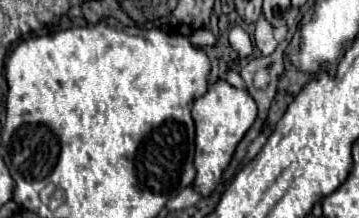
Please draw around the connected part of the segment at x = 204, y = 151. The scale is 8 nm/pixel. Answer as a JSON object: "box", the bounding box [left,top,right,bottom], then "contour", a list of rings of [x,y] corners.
{"box":[193,80,257,196],"contour":[[[217,80],[215,84],[209,86],[205,96],[197,98],[193,108],[193,120],[197,128],[197,138],[195,138],[195,190],[203,196],[215,190],[223,170],[231,162],[231,156],[235,152],[235,146],[239,140],[245,136],[245,132],[251,128],[257,116],[257,104],[251,98],[251,94],[245,88],[235,88],[227,80]]]}

